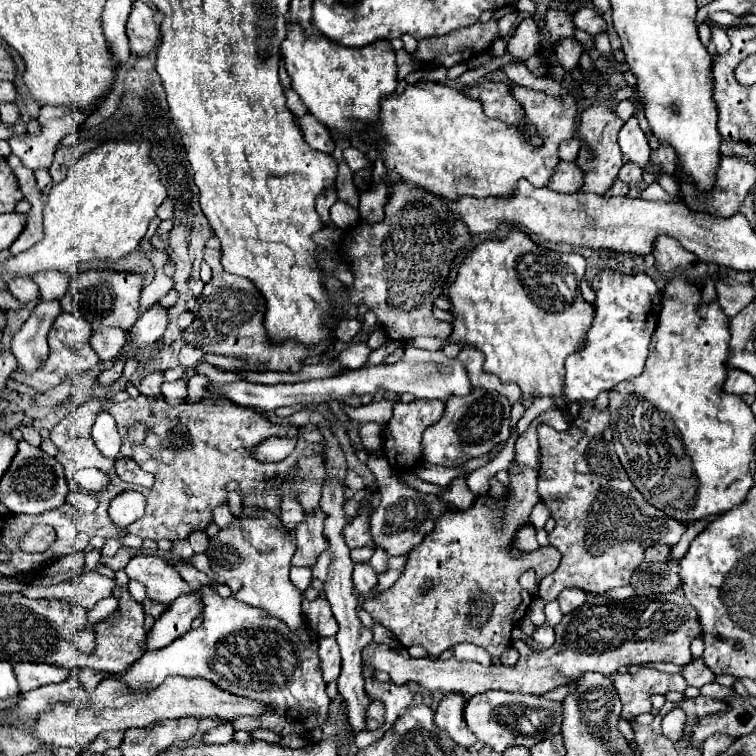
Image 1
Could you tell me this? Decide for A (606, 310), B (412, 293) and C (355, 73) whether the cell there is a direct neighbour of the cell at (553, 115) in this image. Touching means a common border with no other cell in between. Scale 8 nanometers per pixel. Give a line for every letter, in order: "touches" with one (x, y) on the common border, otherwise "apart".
A: apart
B: touches (424, 188)
C: touches (380, 106)

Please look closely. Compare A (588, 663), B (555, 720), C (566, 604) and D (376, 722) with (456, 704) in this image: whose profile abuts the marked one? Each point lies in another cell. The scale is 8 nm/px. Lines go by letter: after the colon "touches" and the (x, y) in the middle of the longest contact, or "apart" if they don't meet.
A: touches (457, 693)
B: touches (465, 720)
C: apart
D: apart

